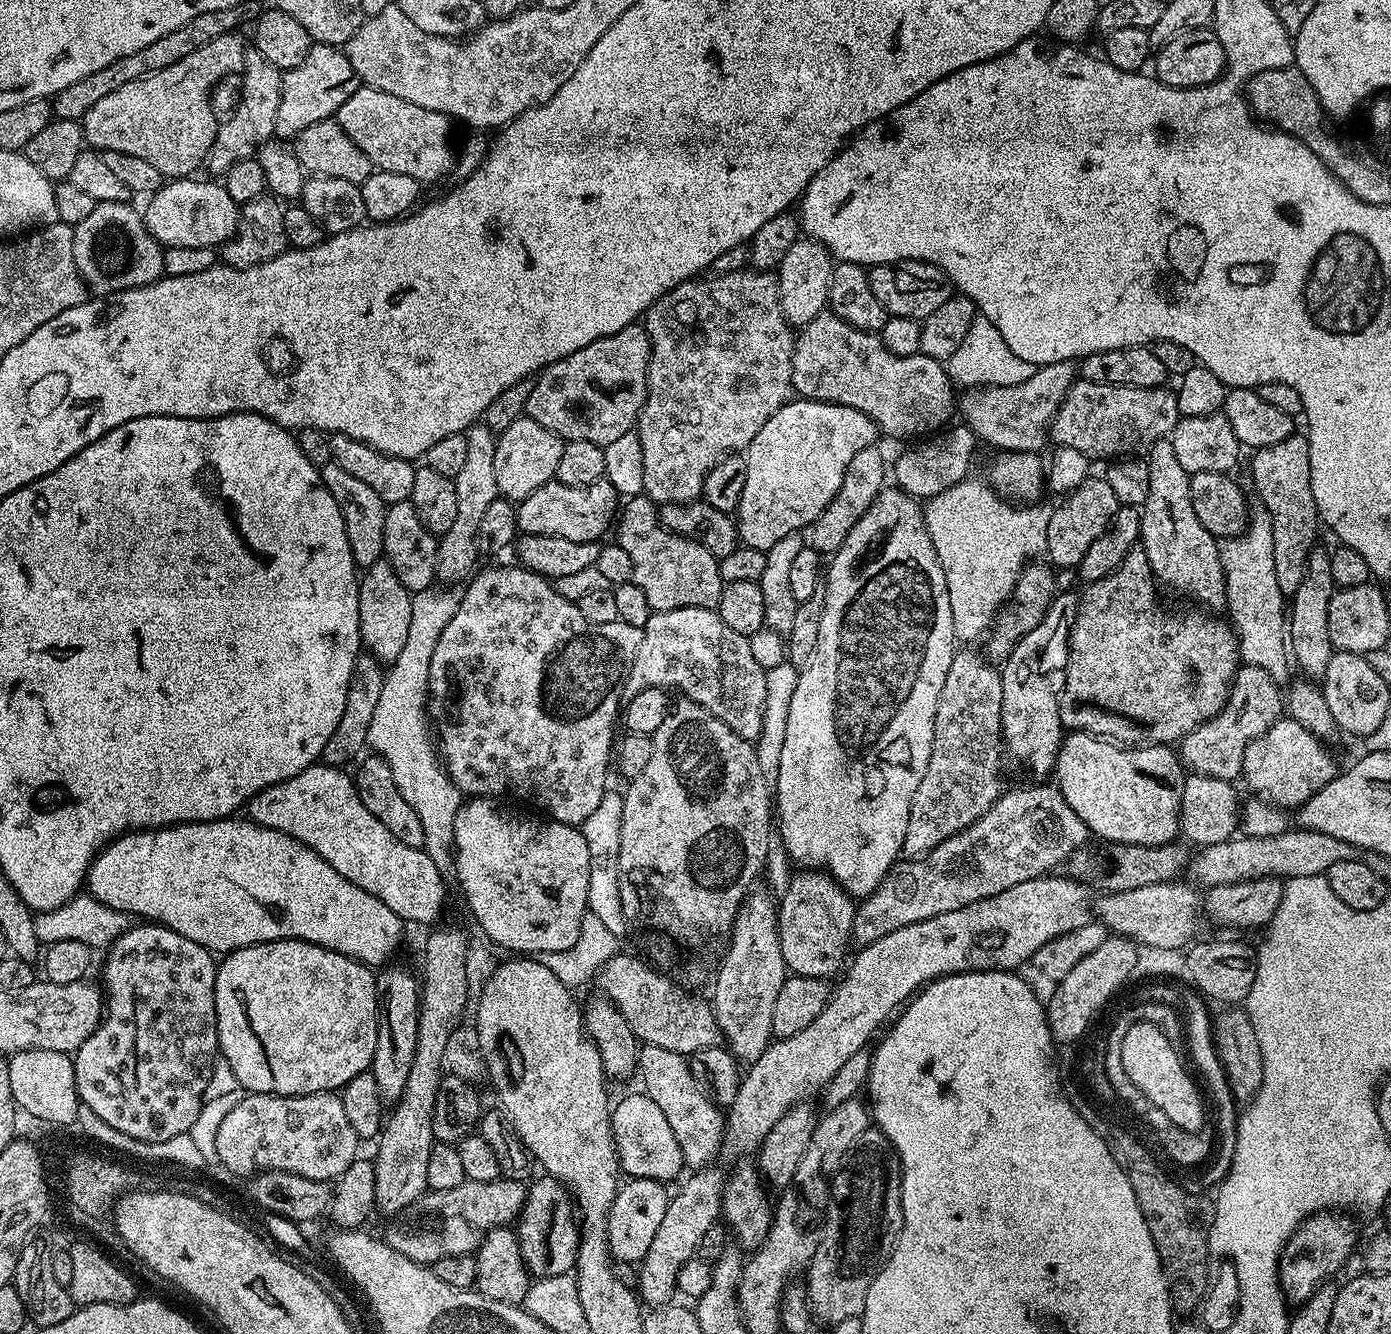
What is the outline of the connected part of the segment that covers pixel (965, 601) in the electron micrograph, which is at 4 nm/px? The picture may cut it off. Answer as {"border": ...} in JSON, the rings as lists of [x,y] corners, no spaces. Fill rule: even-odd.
{"border":[[[969,478],[950,486],[942,494],[931,497],[923,505],[924,526],[934,542],[938,562],[946,574],[946,586],[950,590],[950,610],[954,614],[954,630],[957,641],[976,640],[991,629],[998,613],[1009,603],[1016,590],[1016,579],[1030,558],[1045,551],[1048,547],[1046,530],[1049,513],[1043,512],[1040,506],[1017,506],[1001,498],[996,489],[987,483],[975,484]]]}

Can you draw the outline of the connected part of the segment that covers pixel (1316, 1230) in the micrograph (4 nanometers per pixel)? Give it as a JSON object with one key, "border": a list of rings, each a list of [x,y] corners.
{"border":[[[1332,1210],[1316,1212],[1284,1244],[1284,1251],[1280,1253],[1280,1286],[1293,1305],[1308,1301],[1321,1284],[1336,1278],[1332,1276],[1338,1275],[1351,1258],[1352,1247],[1356,1244],[1356,1228],[1340,1216],[1343,1215]]]}

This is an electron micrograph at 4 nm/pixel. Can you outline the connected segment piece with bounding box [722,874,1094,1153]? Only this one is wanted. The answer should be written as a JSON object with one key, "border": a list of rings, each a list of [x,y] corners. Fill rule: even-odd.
{"border":[[[1063,874],[1039,876],[1030,882],[1018,882],[1018,886],[1002,890],[1002,894],[970,902],[962,910],[902,926],[902,930],[878,938],[878,942],[863,945],[860,953],[851,957],[852,965],[850,960],[848,973],[847,968],[843,973],[844,981],[831,989],[822,1014],[806,1030],[798,1030],[798,1034],[785,1040],[773,1039],[767,1050],[747,1065],[738,1086],[738,1098],[726,1112],[723,1143],[737,1144],[744,1152],[759,1149],[766,1134],[778,1126],[778,1118],[801,1103],[811,1088],[823,1089],[846,1066],[846,1058],[877,1035],[876,1027],[925,984],[956,972],[1019,969],[1019,964],[1027,965],[1046,942],[1093,923],[1092,892],[1089,885]]]}

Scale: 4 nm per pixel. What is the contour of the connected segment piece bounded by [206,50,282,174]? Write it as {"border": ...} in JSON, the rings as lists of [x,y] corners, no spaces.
{"border":[[[255,50],[244,53],[244,97],[236,104],[236,113],[228,121],[221,123],[216,130],[216,140],[208,152],[206,168],[217,174],[227,172],[234,162],[251,160],[264,144],[276,136],[276,119],[278,118],[278,102],[280,101],[281,69],[275,68],[262,54]]]}

